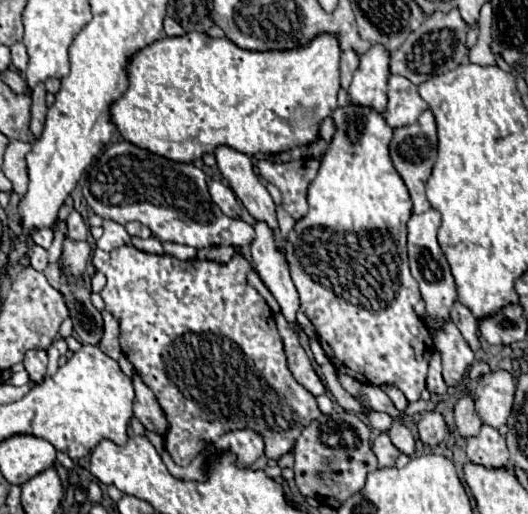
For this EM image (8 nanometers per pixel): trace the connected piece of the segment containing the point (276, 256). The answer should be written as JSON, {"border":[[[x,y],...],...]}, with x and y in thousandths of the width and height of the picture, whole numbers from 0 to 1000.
{"border":[[[483,432],[483,467],[475,475],[475,502],[479,521],[494,537],[498,553],[509,560],[525,591],[532,595],[532,611],[544,619],[547,634],[566,650],[570,634],[563,626],[566,607],[566,572],[547,537],[544,510],[536,494],[521,482],[517,451],[506,444],[502,432]]]}

